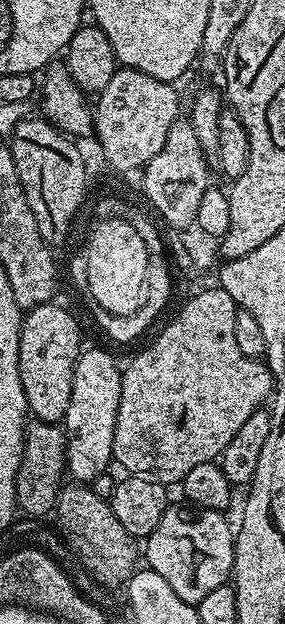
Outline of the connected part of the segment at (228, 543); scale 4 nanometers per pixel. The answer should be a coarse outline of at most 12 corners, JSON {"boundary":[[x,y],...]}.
{"boundary":[[167,506],[144,560],[184,602],[231,579],[226,512]]}

